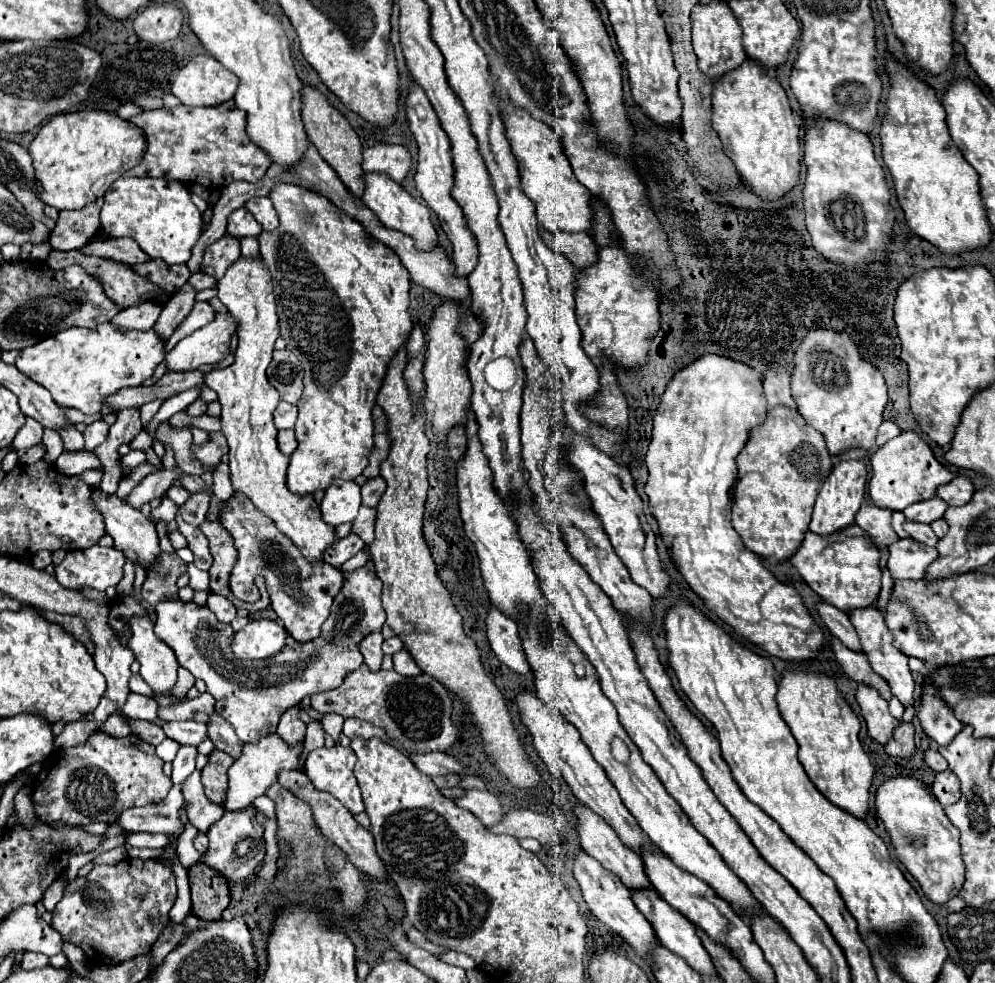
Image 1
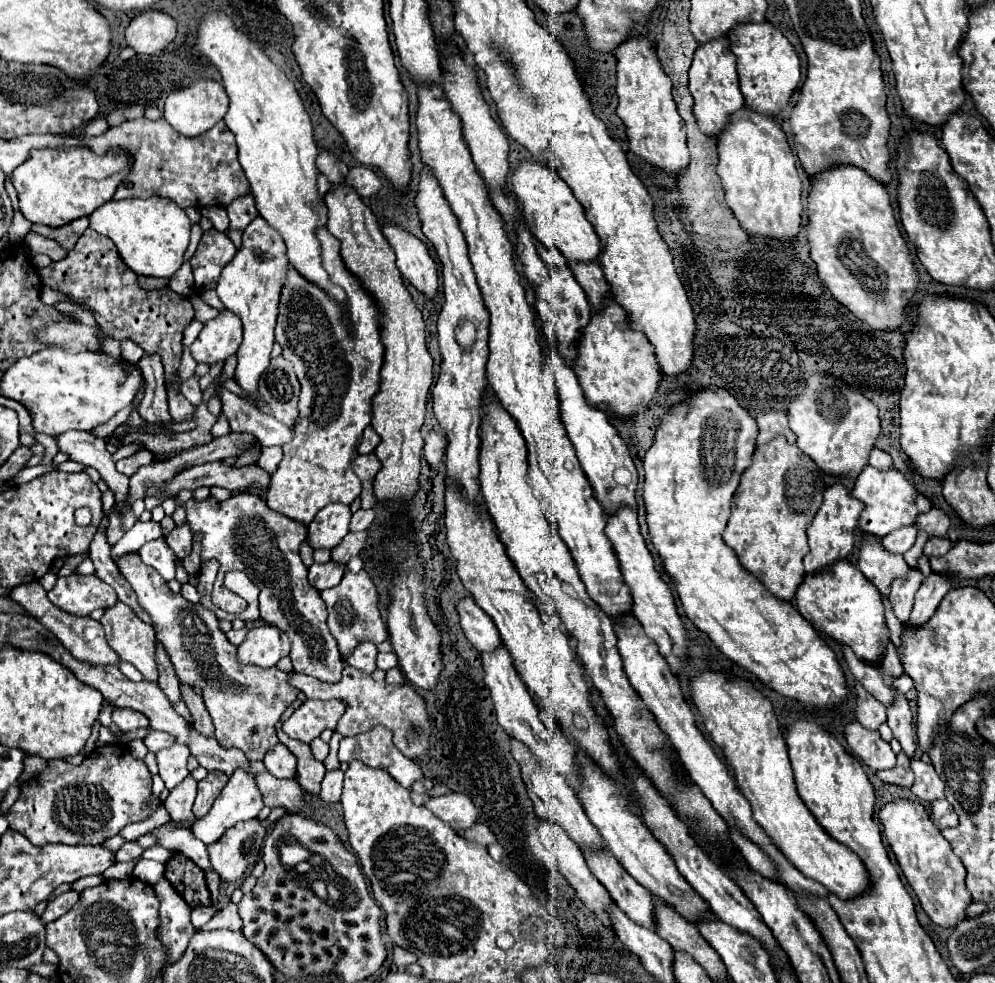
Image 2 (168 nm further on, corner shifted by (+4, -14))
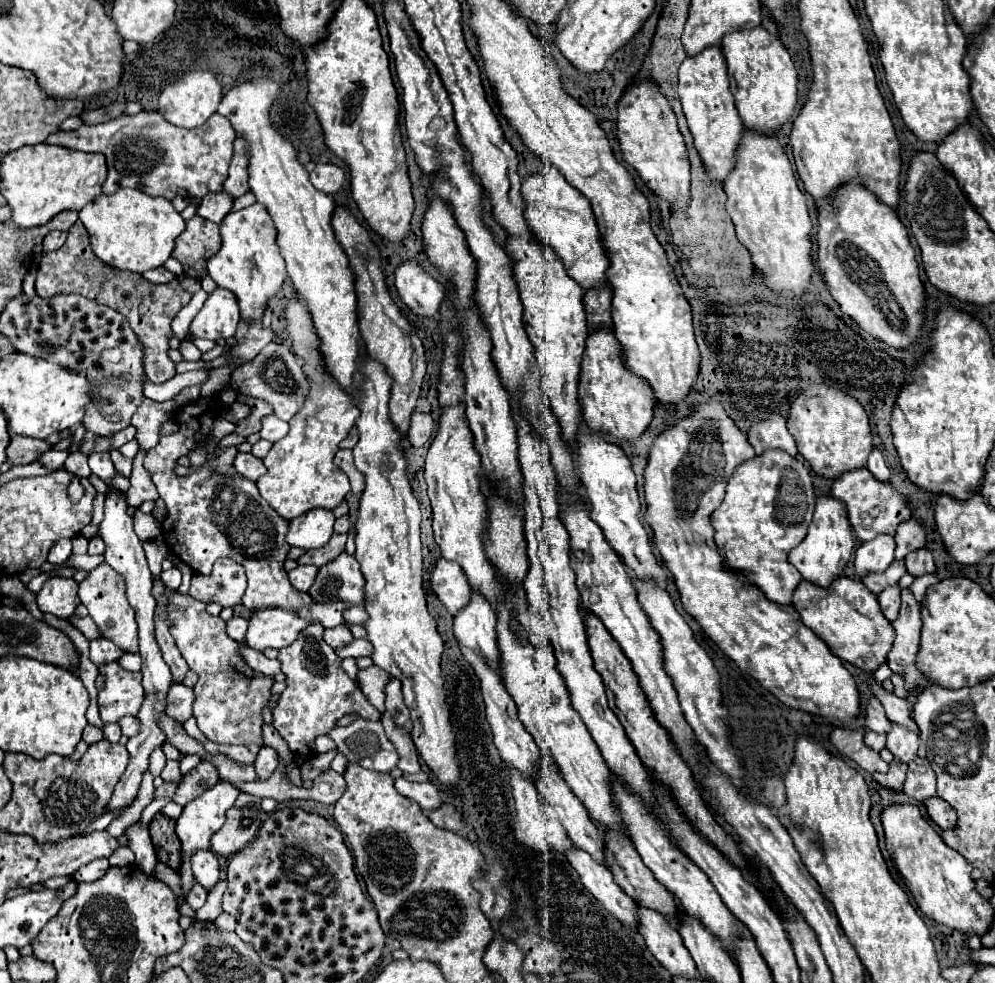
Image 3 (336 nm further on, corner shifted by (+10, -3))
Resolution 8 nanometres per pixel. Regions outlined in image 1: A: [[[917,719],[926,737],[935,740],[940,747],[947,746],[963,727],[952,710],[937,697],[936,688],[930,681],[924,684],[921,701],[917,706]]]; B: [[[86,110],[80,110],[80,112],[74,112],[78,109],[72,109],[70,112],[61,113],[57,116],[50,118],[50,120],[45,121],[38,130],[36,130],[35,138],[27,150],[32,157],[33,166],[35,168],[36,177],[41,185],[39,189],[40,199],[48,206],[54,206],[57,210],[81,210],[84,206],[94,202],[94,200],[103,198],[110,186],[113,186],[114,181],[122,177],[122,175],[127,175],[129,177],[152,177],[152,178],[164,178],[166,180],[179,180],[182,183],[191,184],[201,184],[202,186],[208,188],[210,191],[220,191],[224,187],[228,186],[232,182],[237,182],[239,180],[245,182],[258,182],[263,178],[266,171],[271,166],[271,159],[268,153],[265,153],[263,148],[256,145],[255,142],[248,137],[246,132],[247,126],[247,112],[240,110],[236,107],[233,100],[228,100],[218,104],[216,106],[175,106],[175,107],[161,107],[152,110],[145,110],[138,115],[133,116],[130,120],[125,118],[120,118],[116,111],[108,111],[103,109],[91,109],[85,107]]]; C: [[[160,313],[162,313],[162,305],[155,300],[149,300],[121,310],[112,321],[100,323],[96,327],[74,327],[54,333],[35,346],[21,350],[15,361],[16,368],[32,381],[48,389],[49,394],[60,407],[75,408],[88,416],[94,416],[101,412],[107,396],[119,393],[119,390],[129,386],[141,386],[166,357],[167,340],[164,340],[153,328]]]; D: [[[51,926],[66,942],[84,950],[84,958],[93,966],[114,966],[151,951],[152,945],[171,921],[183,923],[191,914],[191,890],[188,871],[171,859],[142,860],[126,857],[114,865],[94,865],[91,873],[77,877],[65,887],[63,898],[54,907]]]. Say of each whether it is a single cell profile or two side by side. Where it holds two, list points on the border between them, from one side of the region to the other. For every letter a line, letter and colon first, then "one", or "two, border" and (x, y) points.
A: one
B: two, border (128, 121), (132, 121), (142, 130), (146, 138), (146, 149), (141, 160), (125, 174)
C: two, border (111, 321), (122, 328), (130, 327), (143, 330), (152, 327)
D: two, border (174, 861), (172, 868), (176, 882), (176, 896), (168, 912), (170, 920)

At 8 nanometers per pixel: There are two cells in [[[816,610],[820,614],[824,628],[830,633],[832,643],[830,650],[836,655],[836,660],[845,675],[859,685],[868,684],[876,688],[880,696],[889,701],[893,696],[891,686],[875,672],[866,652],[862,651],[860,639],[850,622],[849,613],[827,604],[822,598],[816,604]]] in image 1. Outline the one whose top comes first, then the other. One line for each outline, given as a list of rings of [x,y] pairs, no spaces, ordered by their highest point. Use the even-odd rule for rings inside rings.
[[[822,598],[816,604],[816,610],[830,636],[838,638],[844,646],[851,650],[862,651],[860,639],[854,625],[850,622],[849,613],[843,612],[837,606],[827,604]]]
[[[831,636],[831,643],[830,650],[836,655],[836,660],[843,668],[845,675],[859,685],[868,684],[876,688],[882,698],[890,700],[893,696],[891,686],[872,668],[866,652],[851,650],[833,636]]]

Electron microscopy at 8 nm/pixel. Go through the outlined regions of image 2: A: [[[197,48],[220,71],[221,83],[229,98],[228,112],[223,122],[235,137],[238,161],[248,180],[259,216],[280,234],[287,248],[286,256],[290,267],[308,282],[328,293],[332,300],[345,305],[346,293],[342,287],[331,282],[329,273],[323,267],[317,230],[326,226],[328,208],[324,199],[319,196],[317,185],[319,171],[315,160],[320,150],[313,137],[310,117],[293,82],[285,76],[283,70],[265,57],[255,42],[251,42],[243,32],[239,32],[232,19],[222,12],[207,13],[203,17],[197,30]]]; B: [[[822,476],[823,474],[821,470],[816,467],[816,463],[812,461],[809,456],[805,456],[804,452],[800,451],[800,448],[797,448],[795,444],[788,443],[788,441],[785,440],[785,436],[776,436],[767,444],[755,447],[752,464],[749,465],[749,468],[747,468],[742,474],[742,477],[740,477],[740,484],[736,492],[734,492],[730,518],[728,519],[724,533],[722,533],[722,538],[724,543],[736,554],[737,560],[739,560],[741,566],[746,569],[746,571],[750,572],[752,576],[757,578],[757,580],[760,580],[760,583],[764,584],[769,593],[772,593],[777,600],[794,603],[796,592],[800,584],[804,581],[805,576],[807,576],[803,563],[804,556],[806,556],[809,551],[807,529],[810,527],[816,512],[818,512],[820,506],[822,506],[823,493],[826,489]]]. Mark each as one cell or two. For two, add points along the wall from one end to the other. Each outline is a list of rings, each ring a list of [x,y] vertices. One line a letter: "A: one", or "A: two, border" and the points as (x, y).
A: one
B: one

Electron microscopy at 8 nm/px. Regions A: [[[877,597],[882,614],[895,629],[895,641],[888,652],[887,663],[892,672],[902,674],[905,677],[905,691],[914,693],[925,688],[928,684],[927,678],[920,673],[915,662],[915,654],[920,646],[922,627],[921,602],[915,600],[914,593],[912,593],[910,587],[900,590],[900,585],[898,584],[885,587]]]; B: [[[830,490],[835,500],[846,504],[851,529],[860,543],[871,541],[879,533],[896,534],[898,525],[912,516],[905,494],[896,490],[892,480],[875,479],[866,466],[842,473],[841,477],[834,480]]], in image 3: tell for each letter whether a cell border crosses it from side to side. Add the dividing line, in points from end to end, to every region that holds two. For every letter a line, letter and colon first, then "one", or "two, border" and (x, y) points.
A: two, border (901, 590), (900, 608), (897, 617), (891, 622)
B: one

